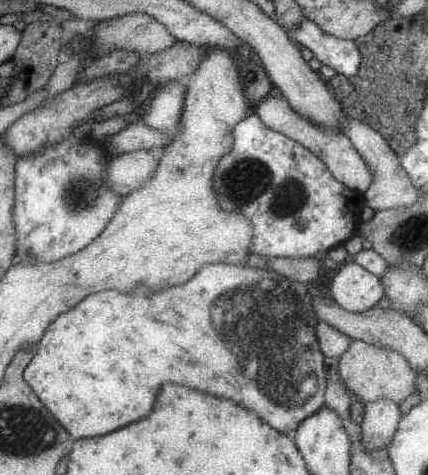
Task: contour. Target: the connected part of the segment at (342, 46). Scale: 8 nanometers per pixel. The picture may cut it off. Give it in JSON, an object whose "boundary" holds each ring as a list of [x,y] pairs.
{"boundary":[[[302,18],[293,28],[286,28],[287,36],[300,47],[308,47],[320,60],[322,66],[334,68],[337,74],[350,77],[356,74],[357,66],[362,63],[362,56],[354,40],[341,40],[327,34],[317,23]]]}

